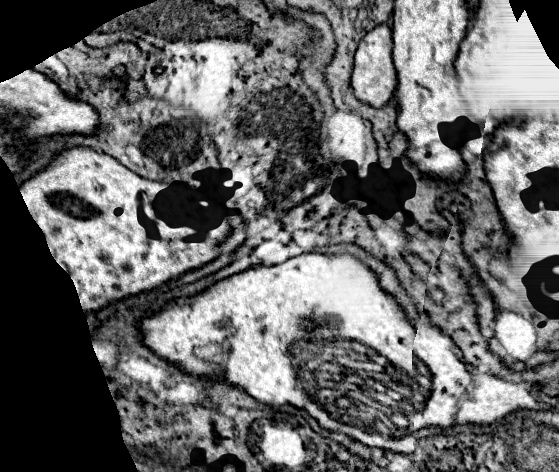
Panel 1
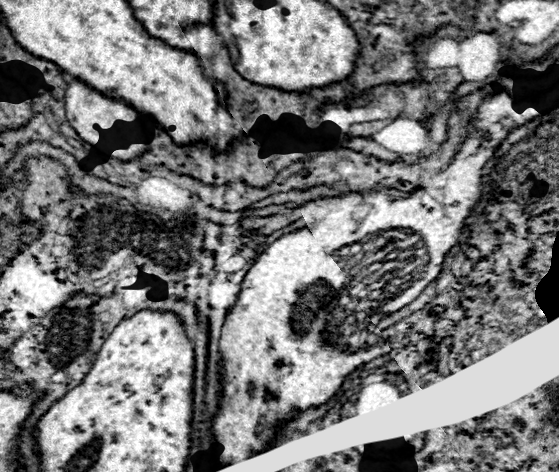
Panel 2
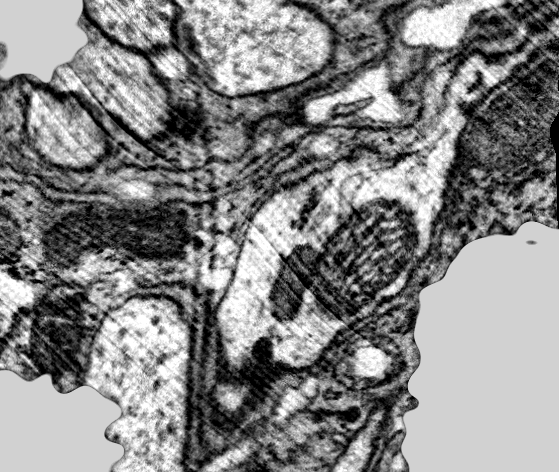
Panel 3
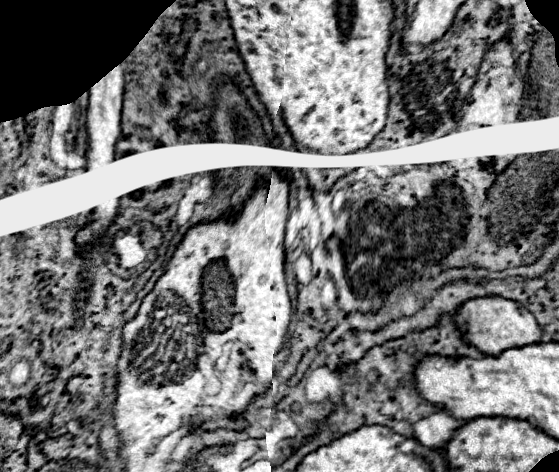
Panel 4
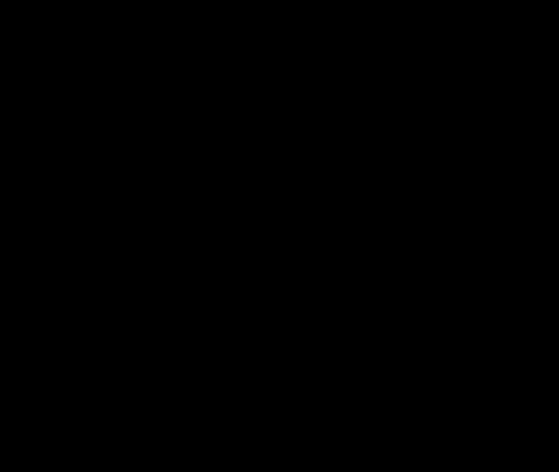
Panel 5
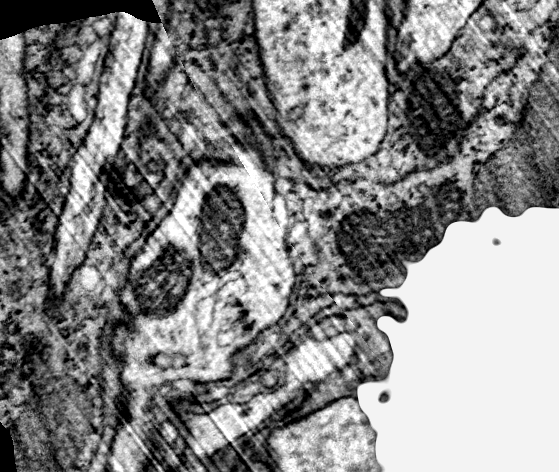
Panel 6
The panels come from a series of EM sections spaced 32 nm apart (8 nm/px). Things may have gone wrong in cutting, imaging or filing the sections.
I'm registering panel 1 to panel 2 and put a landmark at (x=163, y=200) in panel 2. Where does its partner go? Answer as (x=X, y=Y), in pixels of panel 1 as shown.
(x=345, y=136)

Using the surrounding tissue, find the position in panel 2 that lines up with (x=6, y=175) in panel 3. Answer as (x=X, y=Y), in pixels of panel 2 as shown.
(x=42, y=144)

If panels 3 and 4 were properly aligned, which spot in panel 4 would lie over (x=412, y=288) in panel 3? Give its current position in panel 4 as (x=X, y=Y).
(x=111, y=332)

